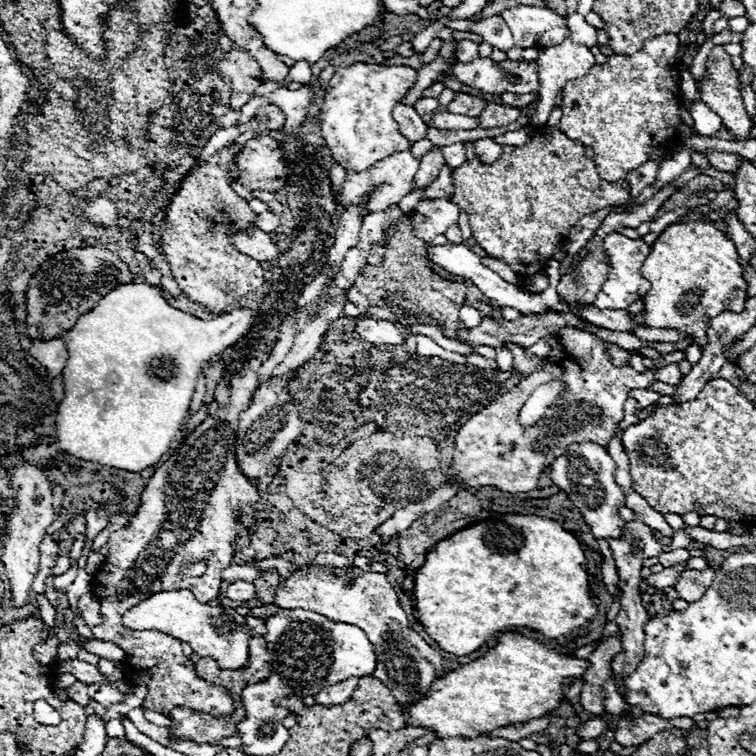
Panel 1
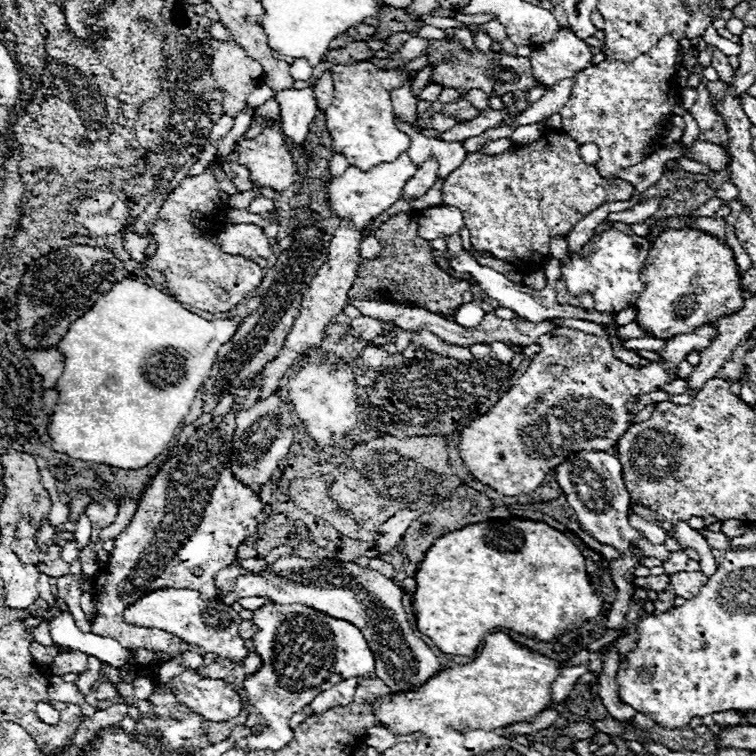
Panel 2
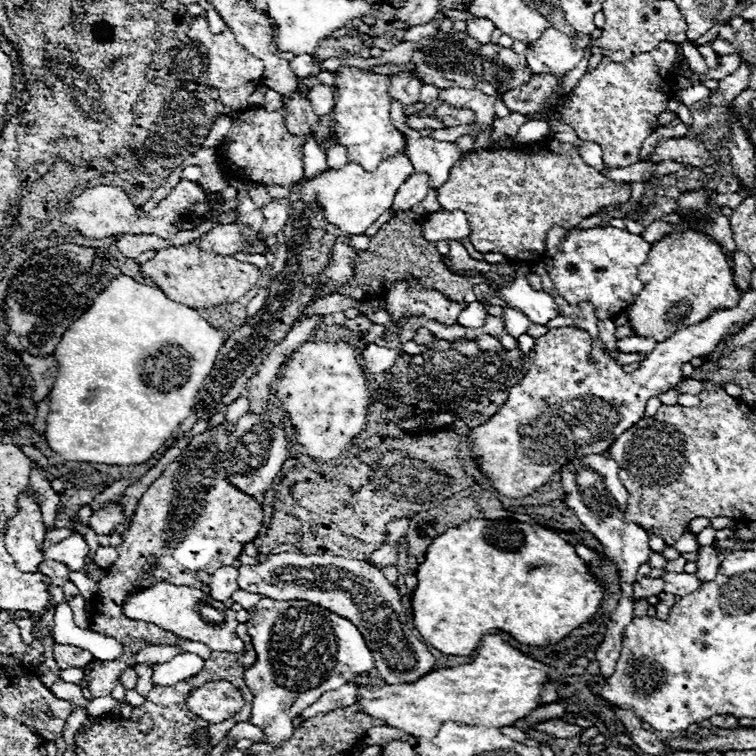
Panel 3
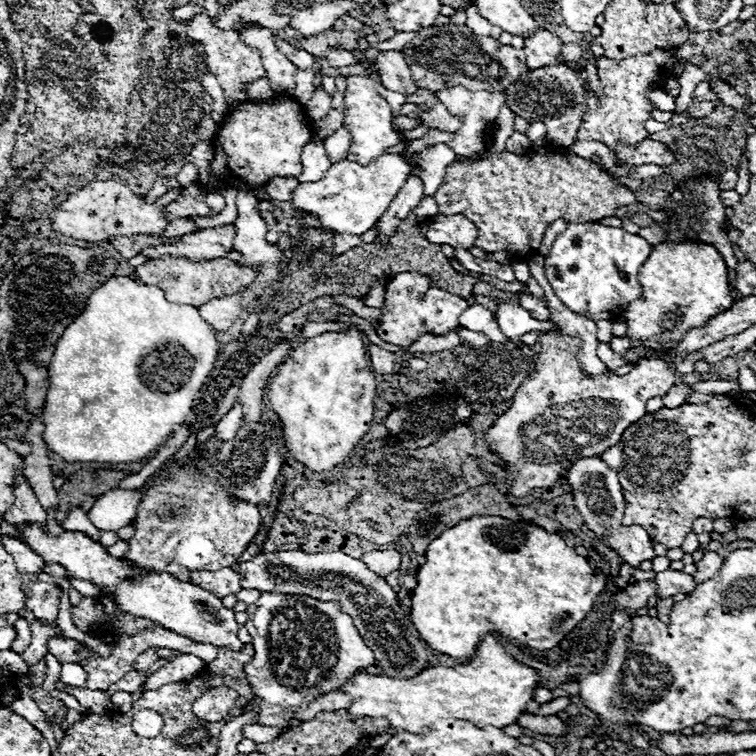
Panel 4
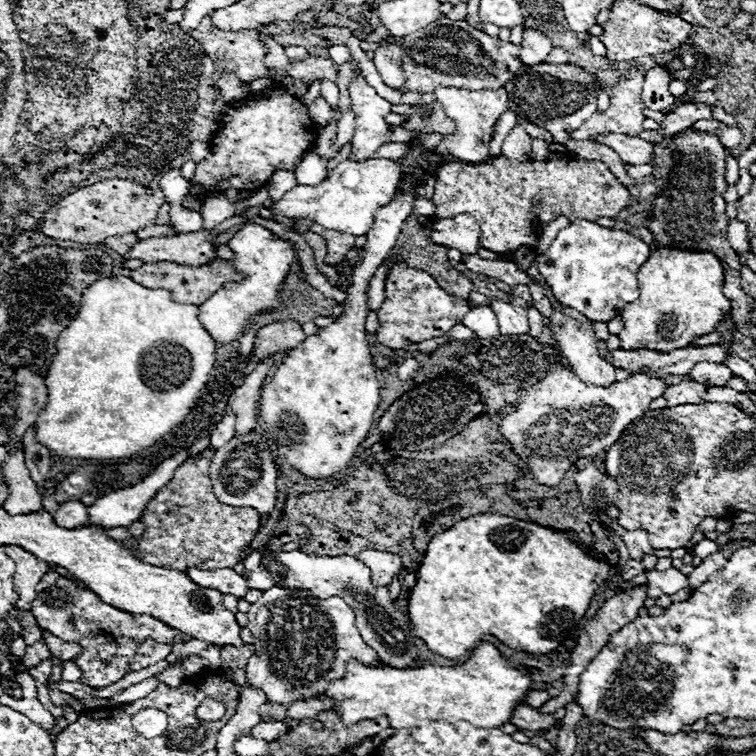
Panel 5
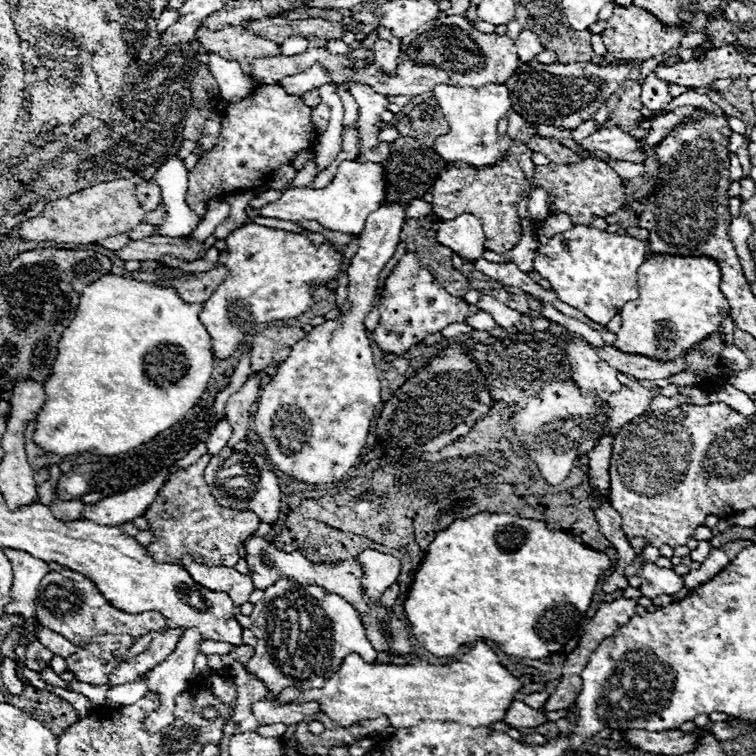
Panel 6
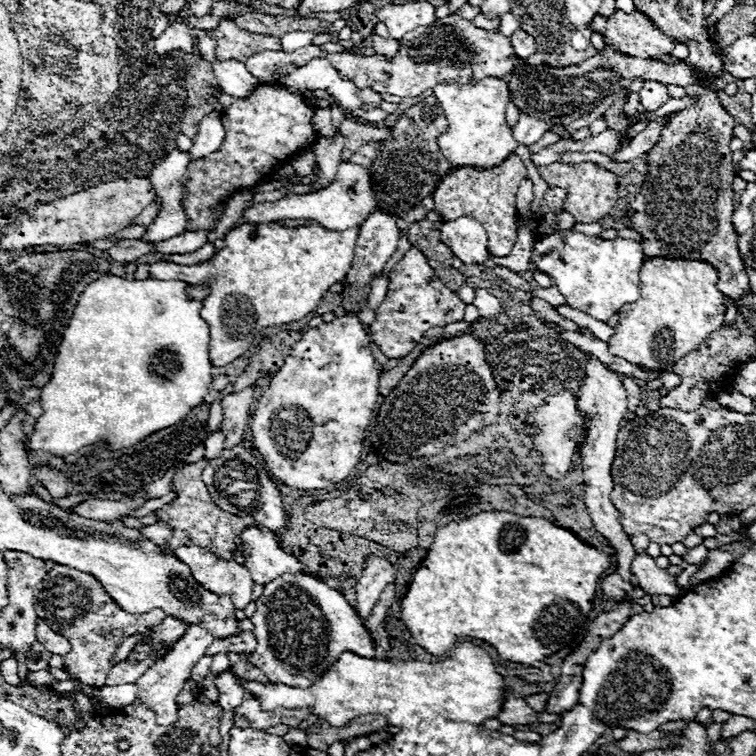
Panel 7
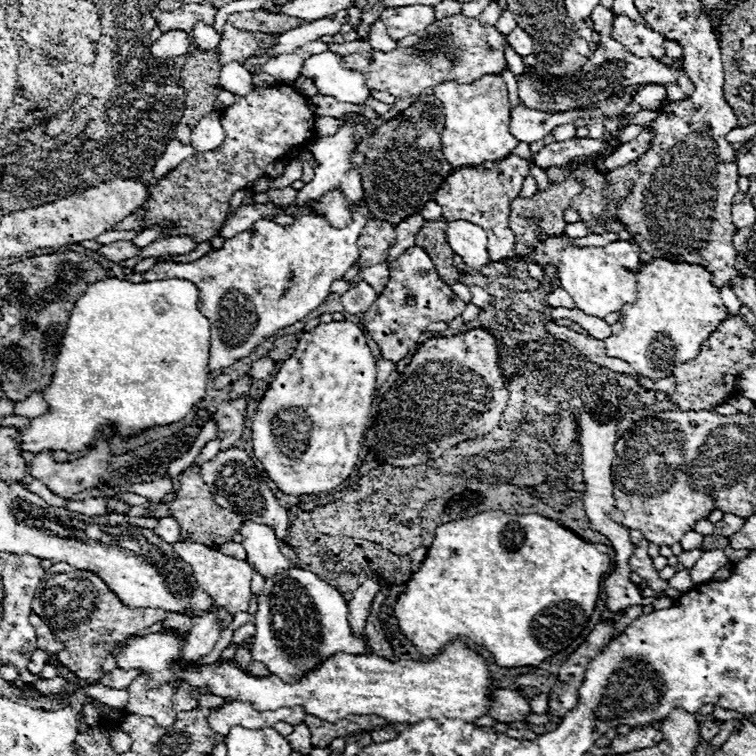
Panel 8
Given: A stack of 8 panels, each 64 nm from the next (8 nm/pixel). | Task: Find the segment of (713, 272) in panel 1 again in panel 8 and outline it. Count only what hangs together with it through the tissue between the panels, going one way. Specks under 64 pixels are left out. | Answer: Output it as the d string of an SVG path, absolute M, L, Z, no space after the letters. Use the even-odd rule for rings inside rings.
M654 258L640 268L638 298L634 304L622 306L620 320L612 326L612 336L604 340L606 352L628 362L638 374L658 380L664 378L664 370L672 372L676 364L694 358L702 342L726 316L720 292L712 284L712 272L700 264Z

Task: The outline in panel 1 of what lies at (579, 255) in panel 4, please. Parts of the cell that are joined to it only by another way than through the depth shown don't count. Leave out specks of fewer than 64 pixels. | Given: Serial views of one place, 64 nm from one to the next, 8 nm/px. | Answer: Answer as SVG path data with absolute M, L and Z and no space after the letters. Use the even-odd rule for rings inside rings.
M608 234L606 240L604 240L604 248L610 256L610 274L606 278L606 282L602 284L602 290L598 292L596 296L596 302L594 306L600 308L600 310L624 310L628 308L632 302L636 302L638 298L642 298L648 290L650 290L650 282L640 274L640 268L646 260L646 256L650 254L650 246L644 244L644 240L630 240L622 234Z

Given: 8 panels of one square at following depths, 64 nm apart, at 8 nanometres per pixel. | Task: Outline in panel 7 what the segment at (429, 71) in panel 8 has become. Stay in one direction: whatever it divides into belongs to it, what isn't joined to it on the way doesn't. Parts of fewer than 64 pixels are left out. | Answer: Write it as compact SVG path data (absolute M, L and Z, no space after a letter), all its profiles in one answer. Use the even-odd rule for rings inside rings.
M456 14L438 18L430 26L422 26L406 38L400 40L400 50L392 60L380 56L356 56L350 52L330 54L320 50L318 46L306 46L292 54L286 52L260 52L246 60L246 68L252 76L256 76L262 84L270 84L278 80L276 66L306 66L312 58L326 58L338 70L338 74L346 80L352 80L358 88L372 88L380 94L394 94L400 98L420 96L424 90L434 88L442 82L454 84L476 84L484 78L506 78L514 72L514 48L510 38L500 32L490 32L476 28L470 20L464 20Z

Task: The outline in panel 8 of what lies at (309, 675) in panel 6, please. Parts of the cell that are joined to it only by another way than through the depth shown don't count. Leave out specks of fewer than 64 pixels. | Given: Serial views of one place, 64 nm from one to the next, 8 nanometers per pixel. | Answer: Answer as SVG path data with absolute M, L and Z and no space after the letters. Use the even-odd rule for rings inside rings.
M302 568L284 570L282 574L276 574L274 578L266 580L266 586L258 596L258 612L254 614L254 624L256 624L254 648L252 648L254 660L262 662L272 676L284 678L284 682L290 682L290 684L302 680L302 676L312 672L314 666L322 664L322 660L338 652L350 652L350 654L370 652L370 648L366 646L366 636L358 638L352 634L350 622L348 622L348 602L344 600L344 596L336 588L320 580L316 574Z

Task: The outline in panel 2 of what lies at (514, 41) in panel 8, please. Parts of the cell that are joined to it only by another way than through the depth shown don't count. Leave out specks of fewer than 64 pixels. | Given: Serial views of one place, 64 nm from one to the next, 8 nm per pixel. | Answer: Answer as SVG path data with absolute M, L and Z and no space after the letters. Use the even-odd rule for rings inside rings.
M562 30L554 42L534 46L530 62L534 66L534 78L552 90L560 80L572 78L588 68L592 64L592 52L590 46L570 30Z

